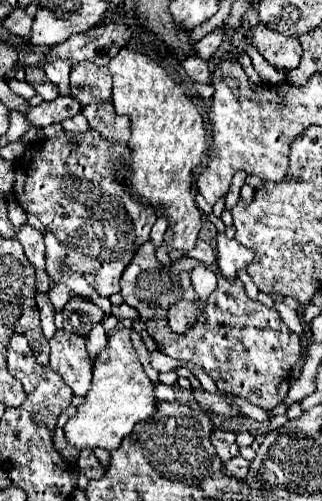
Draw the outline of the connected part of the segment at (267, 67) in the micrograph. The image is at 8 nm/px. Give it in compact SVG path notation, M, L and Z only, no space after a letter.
M246 45L246 53L248 53L248 57L252 59L252 65L254 65L254 69L256 69L256 73L260 75L262 81L272 83L272 85L286 81L286 77L284 77L280 71L276 71L268 61L264 61L264 57L256 51L256 47Z

